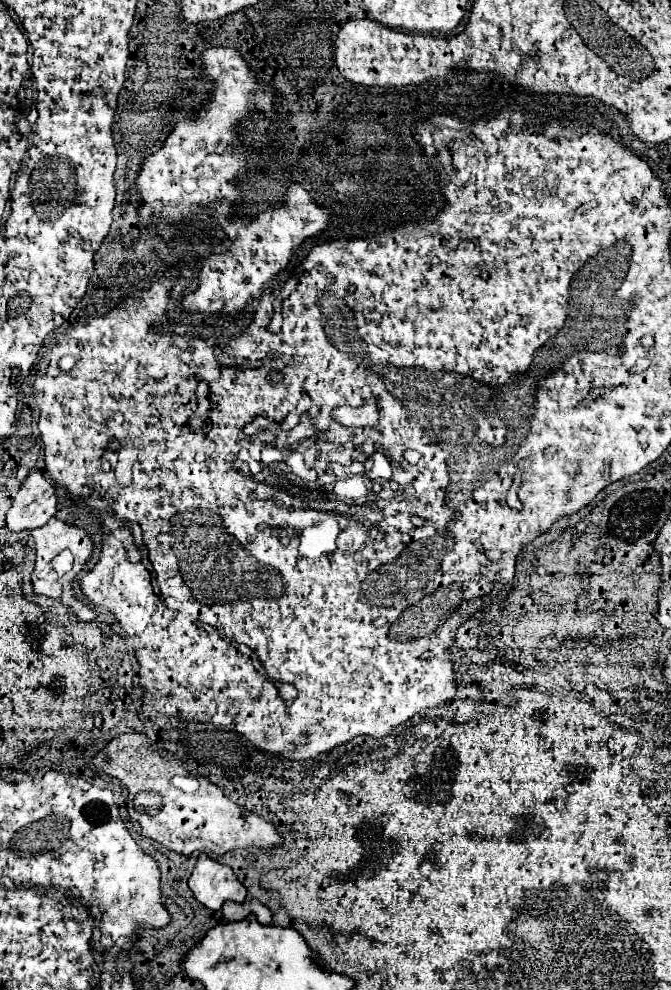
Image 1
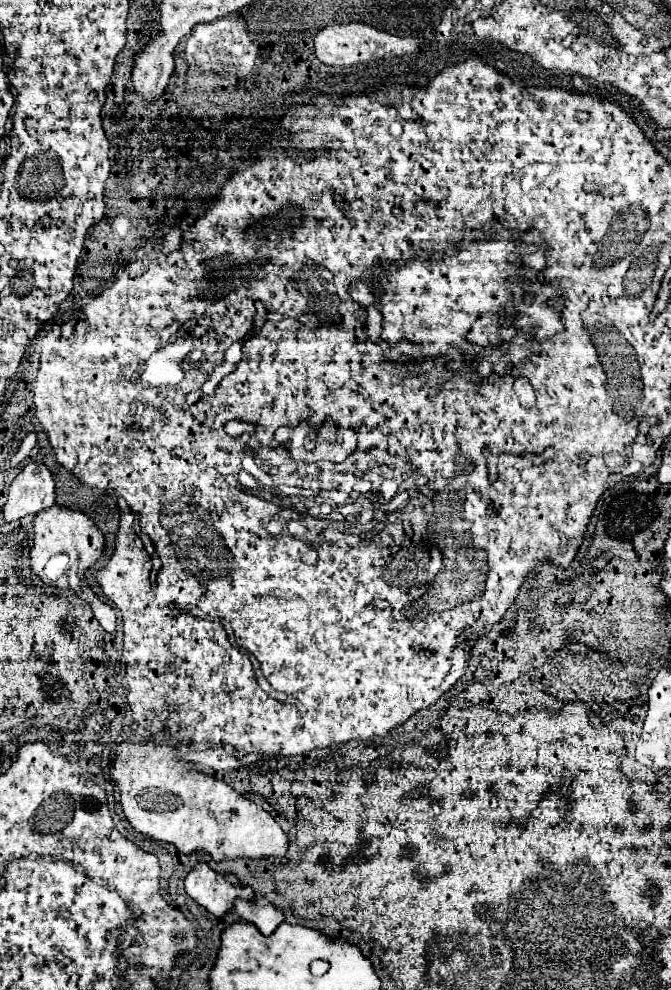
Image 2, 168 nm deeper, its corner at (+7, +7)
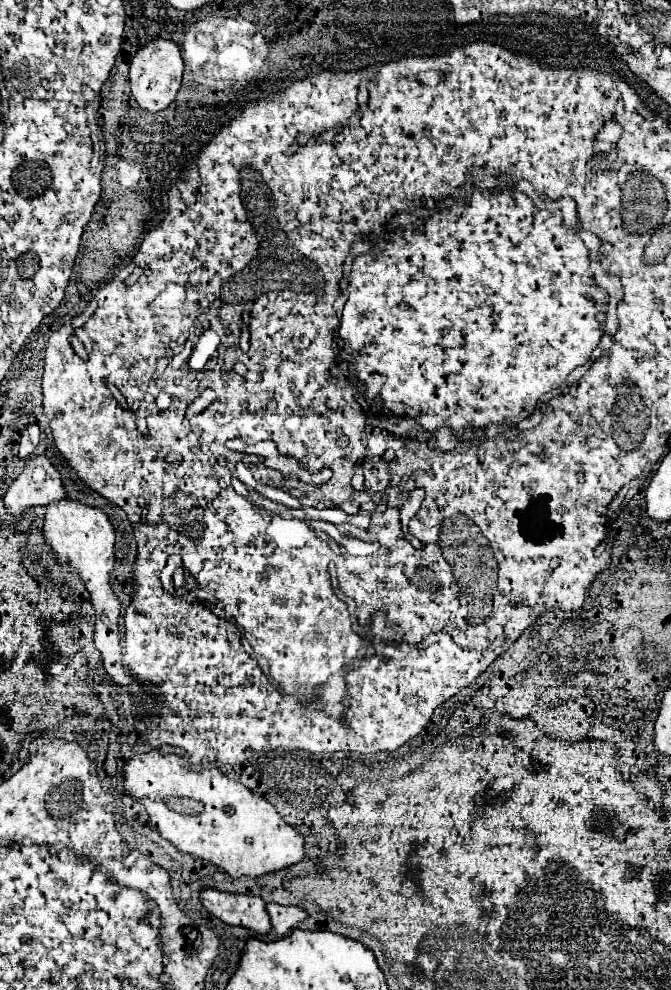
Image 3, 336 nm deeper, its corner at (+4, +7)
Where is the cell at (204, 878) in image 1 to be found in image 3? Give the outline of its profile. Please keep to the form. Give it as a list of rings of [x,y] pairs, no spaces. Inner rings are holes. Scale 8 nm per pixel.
[[[205,887],[199,893],[201,903],[211,915],[227,925],[249,927],[257,933],[269,933],[271,921],[265,911],[265,901],[257,895],[239,895],[219,891],[215,887]]]

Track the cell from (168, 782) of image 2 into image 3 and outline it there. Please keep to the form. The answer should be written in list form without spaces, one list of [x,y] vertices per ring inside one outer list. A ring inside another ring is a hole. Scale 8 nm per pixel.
[[[155,749],[133,755],[123,765],[123,781],[125,793],[149,813],[151,829],[159,831],[179,851],[197,855],[231,877],[259,877],[303,859],[303,837],[283,821],[277,809],[217,769],[185,769],[183,757],[173,753],[161,755]]]

